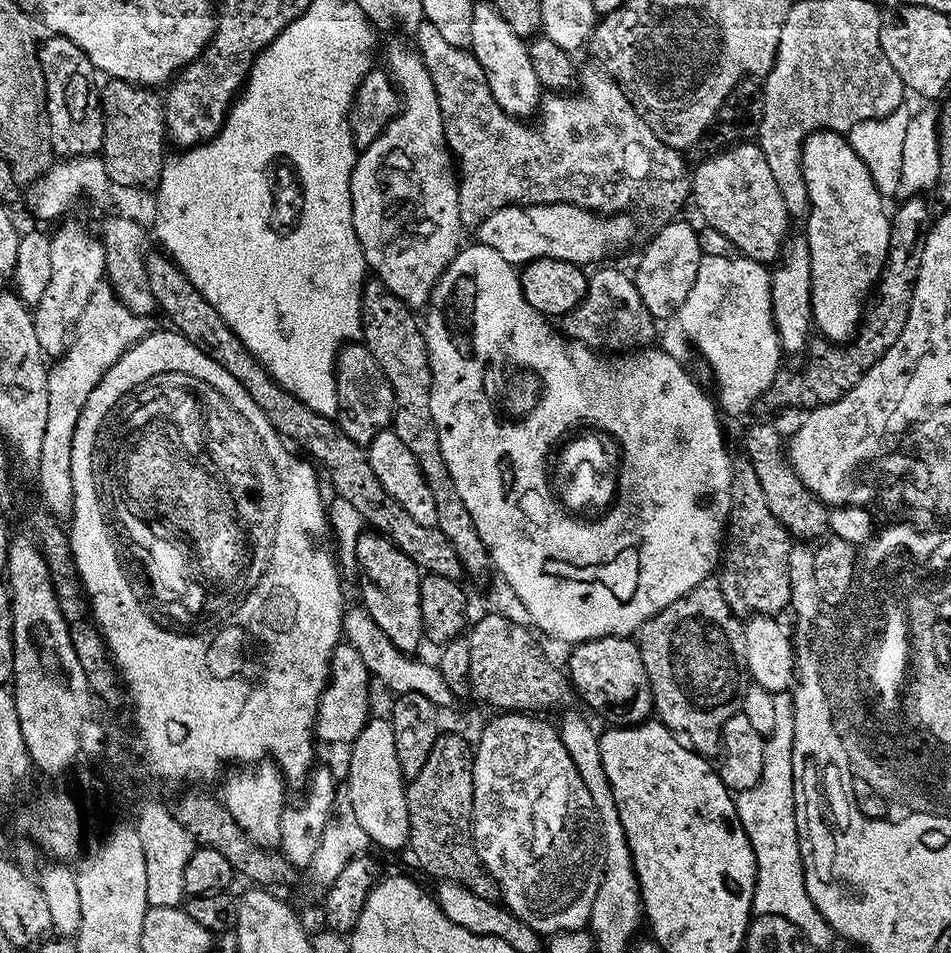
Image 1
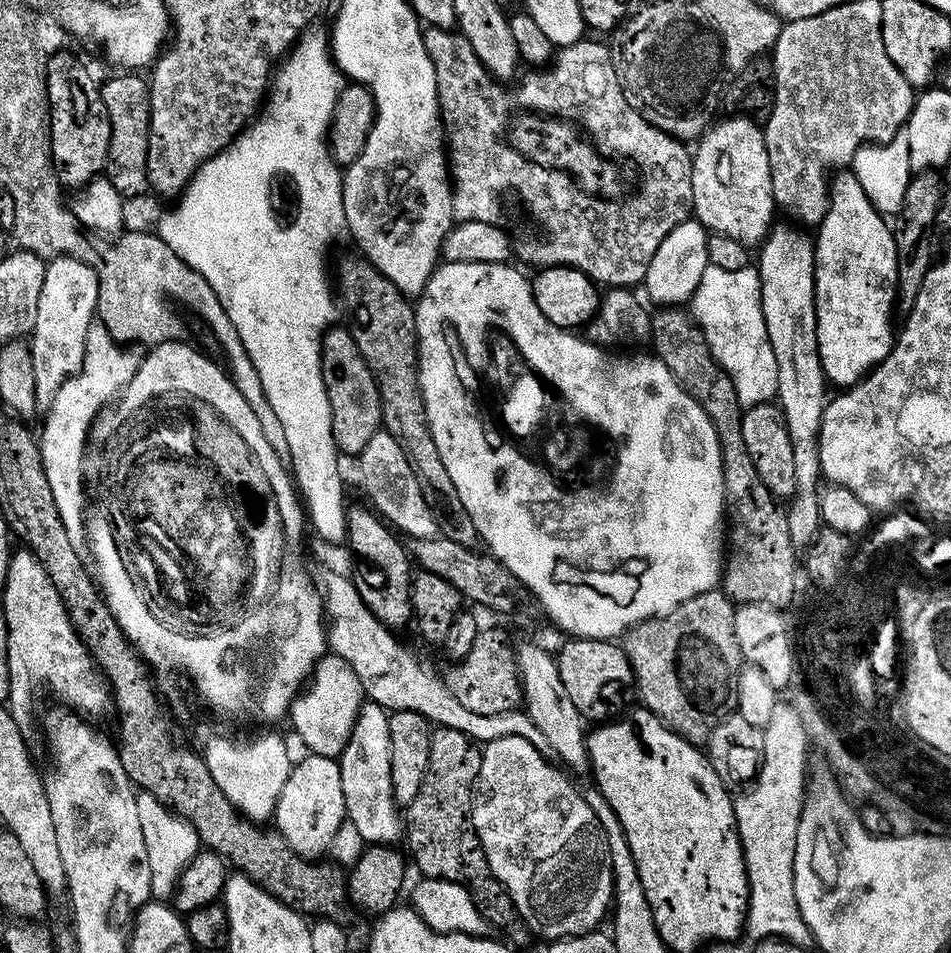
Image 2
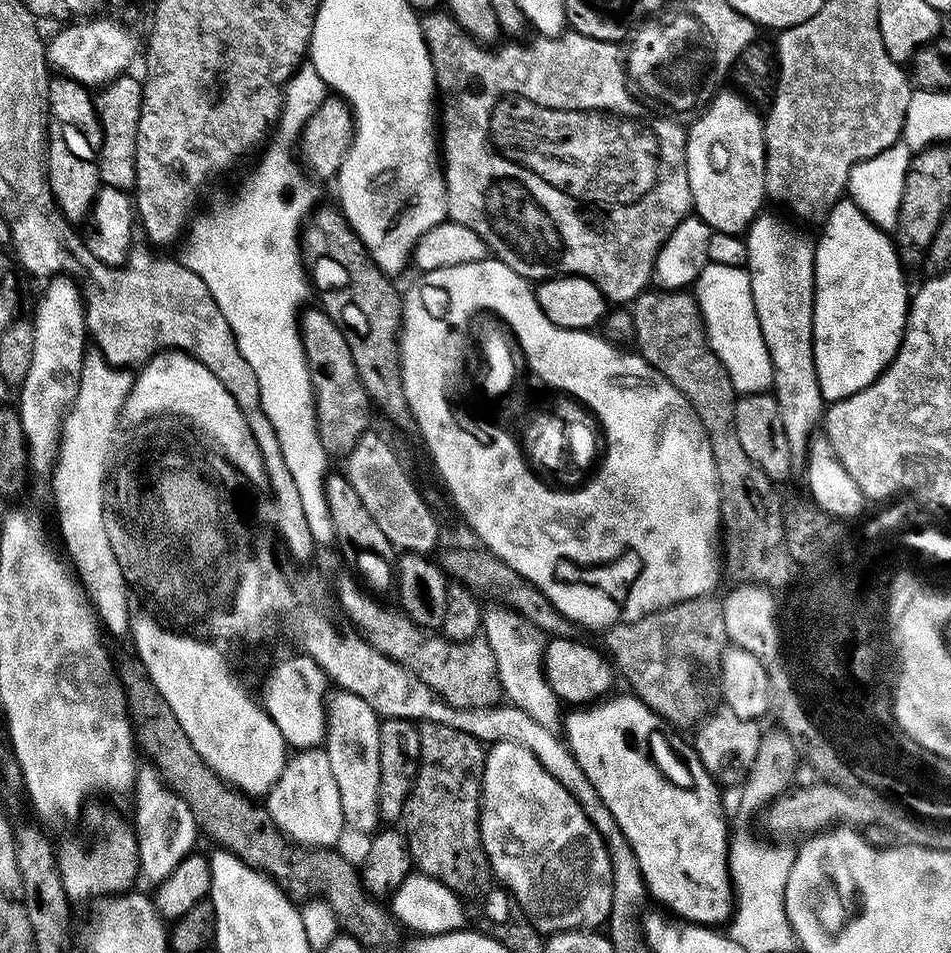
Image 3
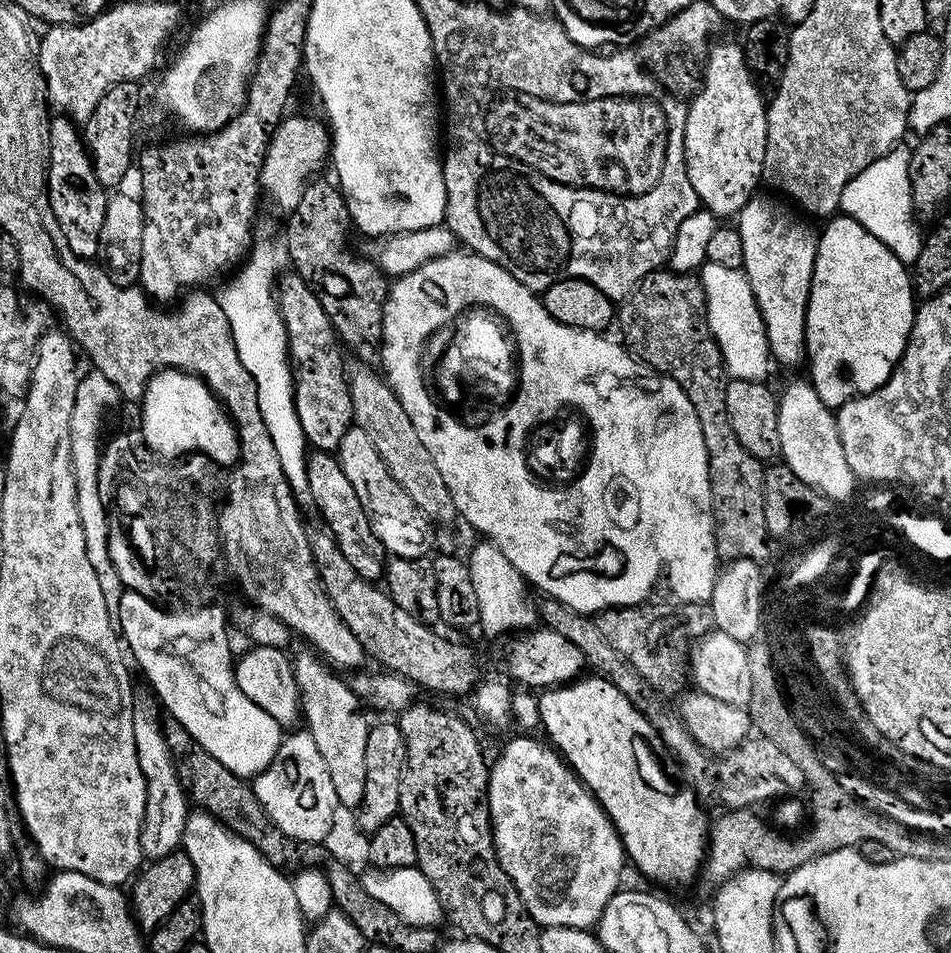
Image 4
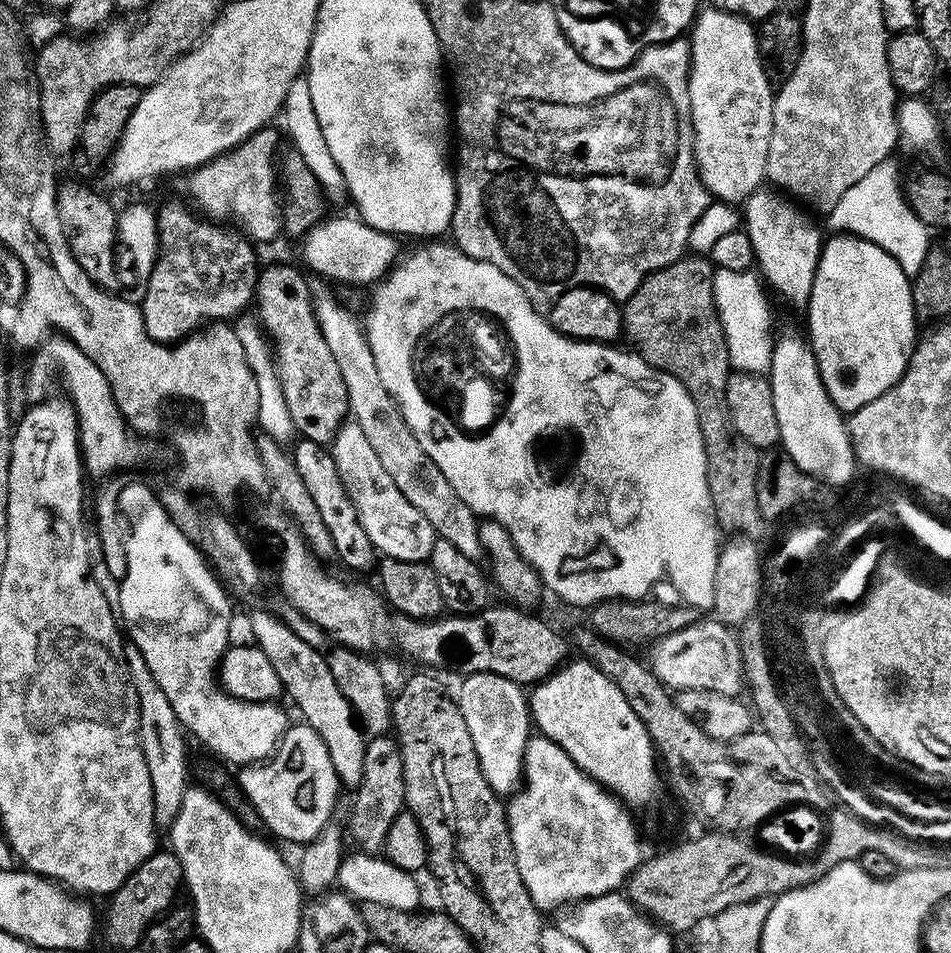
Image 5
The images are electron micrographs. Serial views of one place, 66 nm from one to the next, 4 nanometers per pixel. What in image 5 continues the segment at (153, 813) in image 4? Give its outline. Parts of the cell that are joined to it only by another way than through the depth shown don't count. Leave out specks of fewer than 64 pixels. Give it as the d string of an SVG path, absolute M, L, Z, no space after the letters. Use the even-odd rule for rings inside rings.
M129 643L125 647L124 657L128 660L130 678L134 682L134 690L138 694L140 745L142 754L146 758L146 770L150 770L150 782L154 790L154 822L157 829L168 830L171 829L174 818L178 818L184 791L190 787L188 748L184 745L186 729L180 723L178 714L174 714L174 706L170 706L170 698L166 698L162 686L158 686L154 674L150 674L150 666L146 666L146 658L142 658L138 646Z

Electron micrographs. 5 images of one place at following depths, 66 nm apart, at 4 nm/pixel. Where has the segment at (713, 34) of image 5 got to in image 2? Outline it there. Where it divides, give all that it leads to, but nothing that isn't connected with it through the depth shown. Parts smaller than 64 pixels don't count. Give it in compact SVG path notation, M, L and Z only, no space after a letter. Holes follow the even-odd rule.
M736 114L731 118L733 120L724 120L721 124L713 123L695 145L697 148L694 148L694 155L691 157L690 173L692 210L695 219L699 220L709 233L726 234L726 238L734 238L734 242L756 246L768 235L774 224L772 215L778 212L770 186L770 158L766 154L761 125L755 124L743 114Z

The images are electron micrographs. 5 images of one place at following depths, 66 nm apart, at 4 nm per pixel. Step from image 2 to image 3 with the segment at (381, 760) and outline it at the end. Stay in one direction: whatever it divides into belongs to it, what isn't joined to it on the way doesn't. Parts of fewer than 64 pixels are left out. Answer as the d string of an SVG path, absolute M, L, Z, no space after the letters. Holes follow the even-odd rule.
M336 691L331 693L326 704L328 734L322 748L330 758L330 770L338 785L338 799L342 802L345 825L372 834L381 823L378 806L381 717L358 694Z

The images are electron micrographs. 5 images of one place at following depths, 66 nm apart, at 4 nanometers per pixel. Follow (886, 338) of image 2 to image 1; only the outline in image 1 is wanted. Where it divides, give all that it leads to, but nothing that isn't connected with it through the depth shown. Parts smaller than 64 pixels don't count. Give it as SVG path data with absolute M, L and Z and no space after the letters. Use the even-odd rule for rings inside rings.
M821 130L810 133L800 151L800 165L810 211L806 217L809 258L812 263L812 317L819 335L829 342L847 342L856 335L862 320L860 303L864 295L873 291L888 259L892 244L892 226L889 213L884 213L885 197L874 186L870 170L858 158L851 143L841 133Z

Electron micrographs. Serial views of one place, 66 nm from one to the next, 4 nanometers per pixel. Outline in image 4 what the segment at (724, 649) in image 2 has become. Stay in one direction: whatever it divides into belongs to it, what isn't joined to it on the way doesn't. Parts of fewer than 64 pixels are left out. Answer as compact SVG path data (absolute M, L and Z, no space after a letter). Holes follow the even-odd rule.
M676 602L673 608L668 604L652 603L609 608L595 617L596 625L610 641L610 646L614 646L614 650L618 650L618 654L622 654L622 658L626 658L626 662L630 662L630 666L634 666L634 670L638 670L638 674L642 674L642 678L646 678L656 692L683 693L683 680L690 672L690 645L707 636L714 628L711 607L704 602Z

